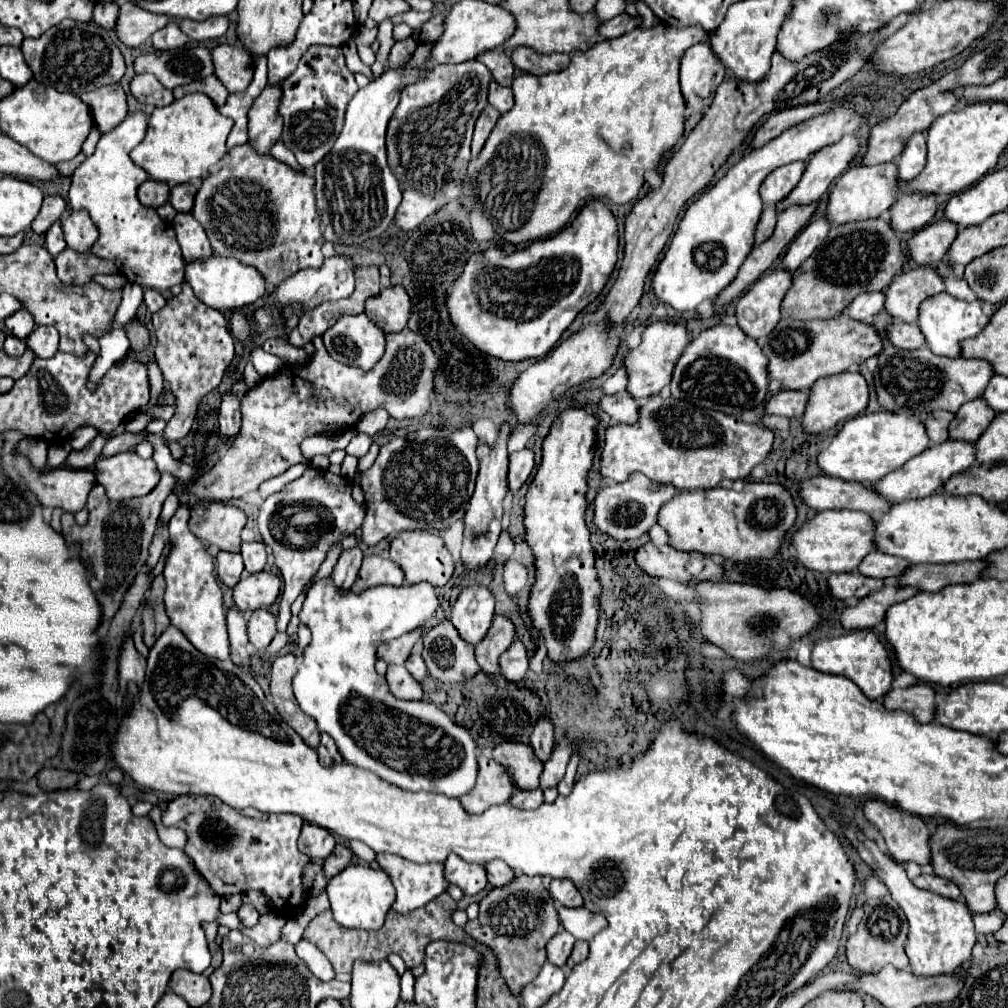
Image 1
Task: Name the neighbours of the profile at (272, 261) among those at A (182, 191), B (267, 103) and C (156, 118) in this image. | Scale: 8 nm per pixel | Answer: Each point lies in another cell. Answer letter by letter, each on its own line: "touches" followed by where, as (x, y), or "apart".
A: touches (194, 200)
B: touches (256, 151)
C: touches (217, 165)

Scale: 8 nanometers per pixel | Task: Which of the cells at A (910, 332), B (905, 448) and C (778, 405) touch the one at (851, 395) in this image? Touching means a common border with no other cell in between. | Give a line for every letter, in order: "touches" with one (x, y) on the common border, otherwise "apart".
A: apart
B: touches (849, 419)
C: touches (806, 403)

